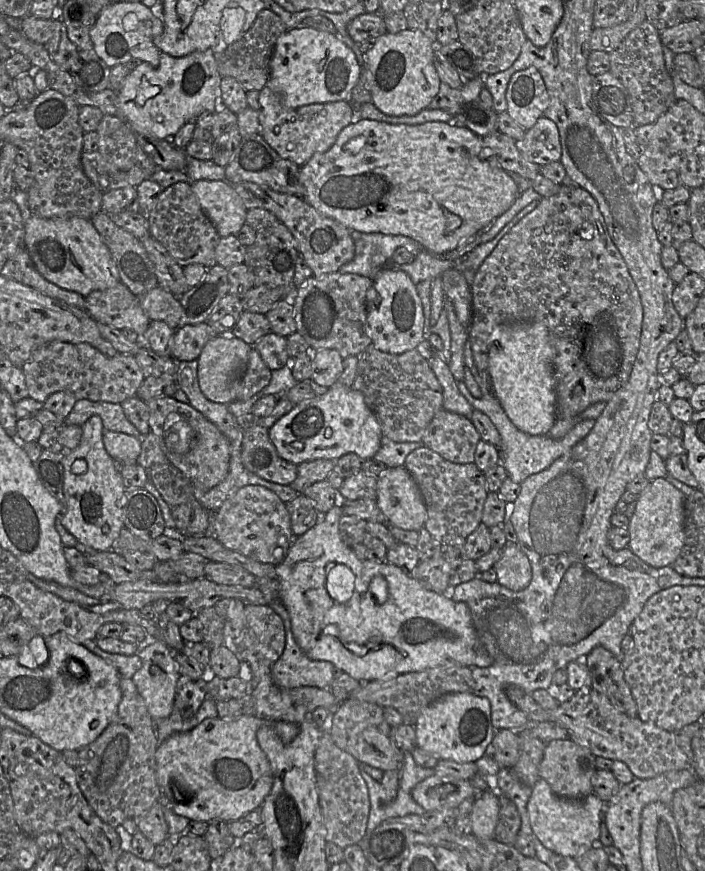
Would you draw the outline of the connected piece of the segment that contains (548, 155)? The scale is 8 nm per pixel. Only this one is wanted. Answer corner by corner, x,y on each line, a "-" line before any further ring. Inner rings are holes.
542,116
523,139
516,141
516,147
523,157
539,166
561,159
560,134
555,122

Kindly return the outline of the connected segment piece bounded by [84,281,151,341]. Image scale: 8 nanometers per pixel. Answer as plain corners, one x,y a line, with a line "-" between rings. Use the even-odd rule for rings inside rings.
121,281
114,287
88,294
84,309
96,322
119,330
134,330
142,341
151,321
138,297

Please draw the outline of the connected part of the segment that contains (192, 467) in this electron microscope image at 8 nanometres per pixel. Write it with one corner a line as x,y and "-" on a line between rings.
173,396
152,398
145,402
150,411
150,431
158,437
169,463
192,482
194,489
208,491
226,478
230,442
215,424
189,403
177,401

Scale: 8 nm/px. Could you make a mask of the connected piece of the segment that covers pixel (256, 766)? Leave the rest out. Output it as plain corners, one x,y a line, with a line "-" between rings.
255,716
205,719
193,729
171,735
158,745
155,752
156,781
161,795
171,804
176,815
190,821
230,822
244,817
262,806
271,791
273,775
269,760
260,748
256,733
264,725
271,725
284,744
291,743
299,734
299,725
287,721
269,723

